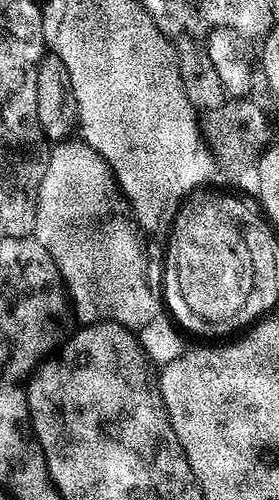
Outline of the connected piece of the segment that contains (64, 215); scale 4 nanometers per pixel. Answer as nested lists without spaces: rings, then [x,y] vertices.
[[[63,140],[57,144],[51,145],[49,148],[51,149],[50,159],[48,159],[47,162],[45,159],[44,169],[41,171],[40,177],[38,179],[38,189],[36,191],[36,197],[34,198],[34,217],[32,219],[32,235],[34,234],[35,239],[33,238],[33,241],[36,243],[37,249],[41,251],[41,253],[45,255],[47,259],[49,259],[48,257],[50,257],[51,260],[54,261],[55,267],[53,266],[53,269],[56,271],[56,274],[57,274],[56,269],[58,269],[59,276],[62,277],[64,281],[66,281],[66,290],[68,293],[70,293],[71,300],[74,301],[74,314],[76,317],[79,318],[79,320],[81,321],[80,323],[82,324],[111,324],[110,322],[115,322],[115,324],[118,326],[134,326],[134,328],[141,327],[144,322],[142,321],[142,298],[140,295],[138,295],[138,293],[140,293],[142,290],[142,250],[140,247],[138,247],[138,242],[136,239],[134,239],[133,232],[130,231],[129,228],[126,227],[125,224],[122,223],[121,220],[118,219],[117,216],[114,215],[112,211],[110,211],[110,194],[108,191],[106,191],[106,182],[104,179],[102,179],[101,172],[98,171],[98,166],[100,167],[99,161],[96,159],[96,156],[94,152],[90,149],[90,147],[87,146],[86,143],[81,140]]]

